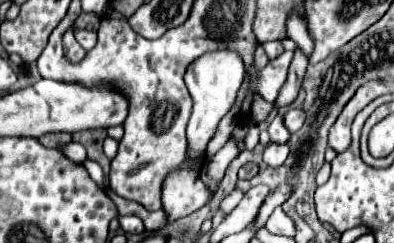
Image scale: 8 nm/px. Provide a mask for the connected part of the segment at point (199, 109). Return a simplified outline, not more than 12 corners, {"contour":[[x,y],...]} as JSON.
{"contour":[[231,48],[189,64],[189,158],[207,154],[245,64]]}

